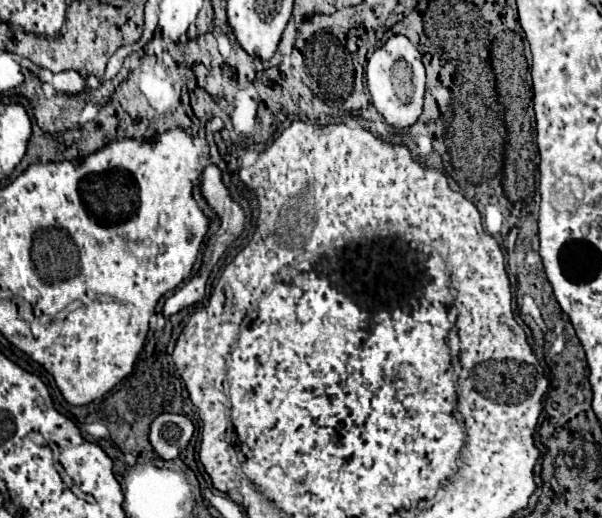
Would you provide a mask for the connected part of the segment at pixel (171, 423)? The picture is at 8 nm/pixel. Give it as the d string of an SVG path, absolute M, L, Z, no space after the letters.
M160 414L150 426L150 444L160 458L176 458L190 442L194 434L194 424L184 414Z

